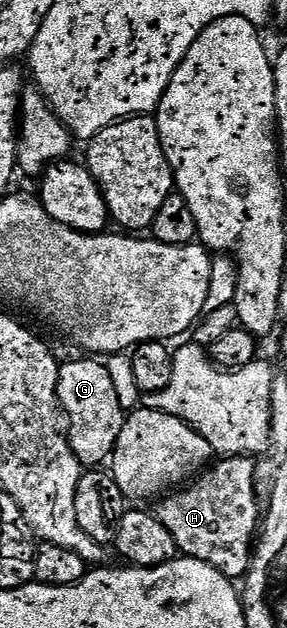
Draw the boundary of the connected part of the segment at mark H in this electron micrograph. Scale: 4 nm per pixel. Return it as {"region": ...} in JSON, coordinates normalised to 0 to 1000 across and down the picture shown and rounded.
{"region":[[[774,728],[756,734],[760,739],[749,736],[728,747],[707,748],[645,779],[610,780],[554,793],[544,801],[551,809],[533,809],[530,817],[557,836],[599,849],[599,861],[613,861],[624,879],[645,889],[711,893],[756,903],[805,925],[843,925],[871,912],[878,885],[892,876],[892,854],[906,846],[899,782],[885,777],[889,732],[871,728]]]}

